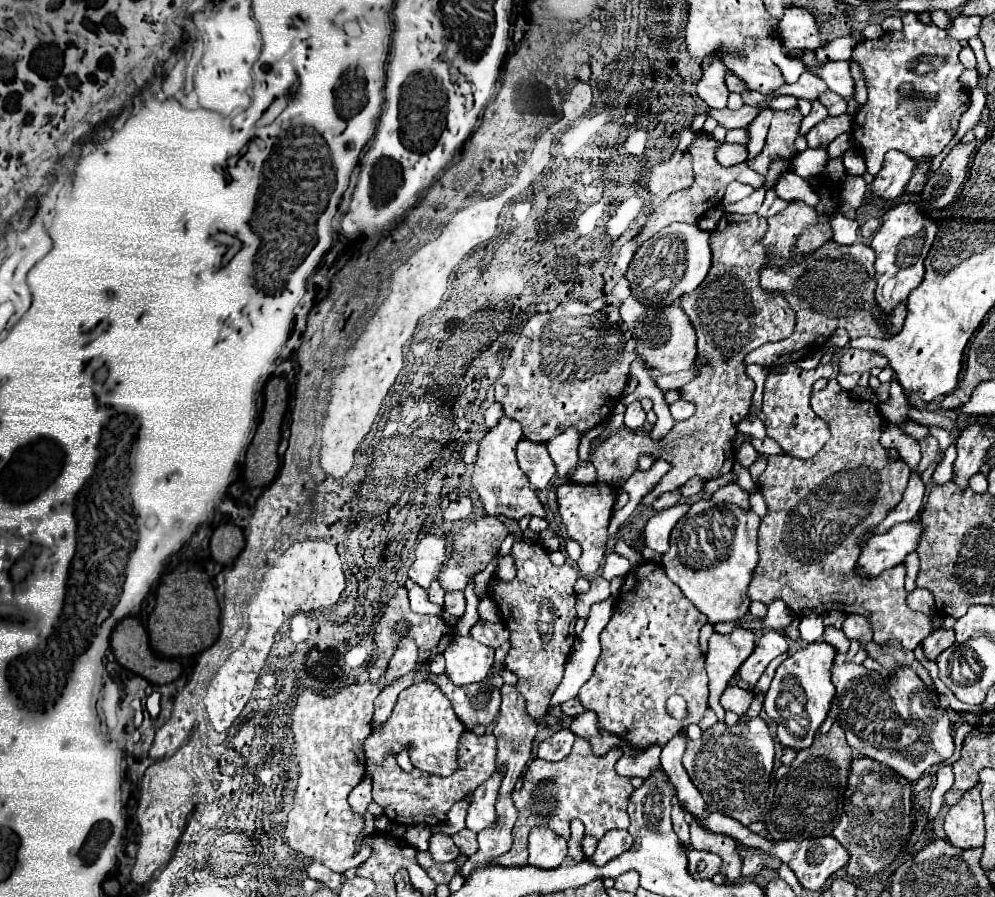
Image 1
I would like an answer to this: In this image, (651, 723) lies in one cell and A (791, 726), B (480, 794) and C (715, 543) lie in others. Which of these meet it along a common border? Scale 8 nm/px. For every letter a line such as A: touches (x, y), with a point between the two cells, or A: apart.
A: apart
B: apart
C: touches (683, 593)

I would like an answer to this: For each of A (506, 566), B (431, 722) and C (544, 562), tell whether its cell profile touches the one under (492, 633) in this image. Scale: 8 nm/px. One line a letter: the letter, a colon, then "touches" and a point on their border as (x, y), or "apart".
A: apart
B: apart
C: touches (507, 629)

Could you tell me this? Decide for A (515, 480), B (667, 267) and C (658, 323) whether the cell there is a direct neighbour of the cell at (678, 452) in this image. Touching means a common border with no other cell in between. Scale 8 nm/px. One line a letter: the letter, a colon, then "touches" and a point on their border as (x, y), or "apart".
A: apart
B: touches (707, 272)
C: touches (693, 329)

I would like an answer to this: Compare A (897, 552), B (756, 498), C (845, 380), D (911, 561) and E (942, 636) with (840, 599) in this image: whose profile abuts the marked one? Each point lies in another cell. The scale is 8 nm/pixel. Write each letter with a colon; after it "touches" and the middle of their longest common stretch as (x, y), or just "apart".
A: touches (870, 577)
B: touches (763, 499)
C: touches (840, 385)
D: touches (905, 577)
E: touches (926, 637)

